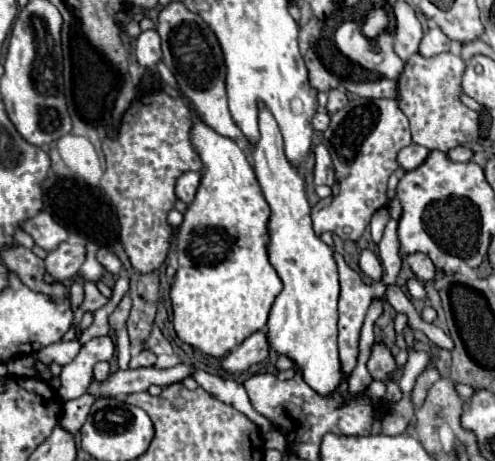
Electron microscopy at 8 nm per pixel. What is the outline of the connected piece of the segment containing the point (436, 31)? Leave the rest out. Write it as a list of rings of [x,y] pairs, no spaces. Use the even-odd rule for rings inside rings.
[[[432,27],[424,33],[422,43],[420,43],[420,53],[426,57],[450,51],[450,37],[444,35],[444,31],[440,31],[440,27]]]

